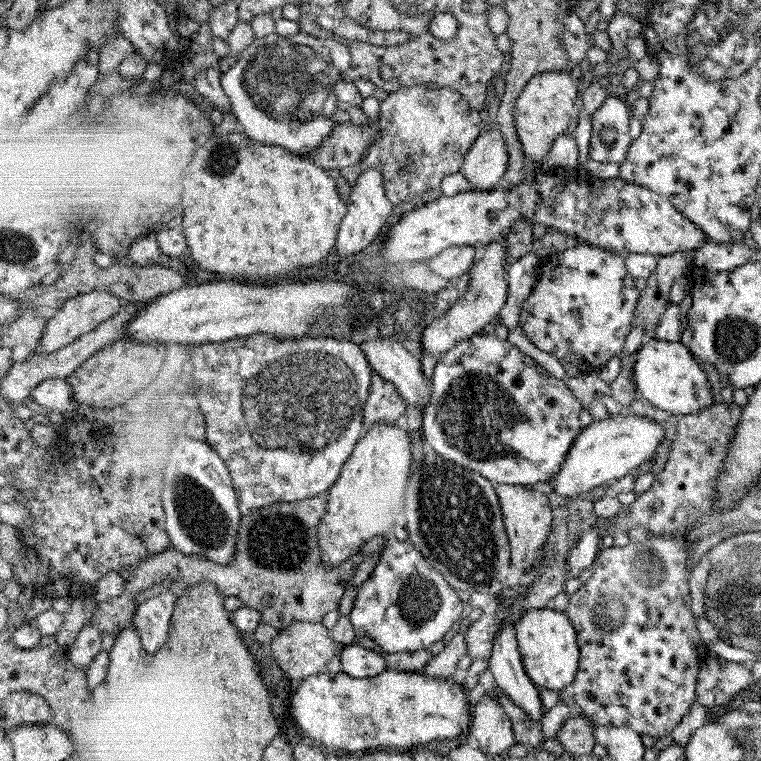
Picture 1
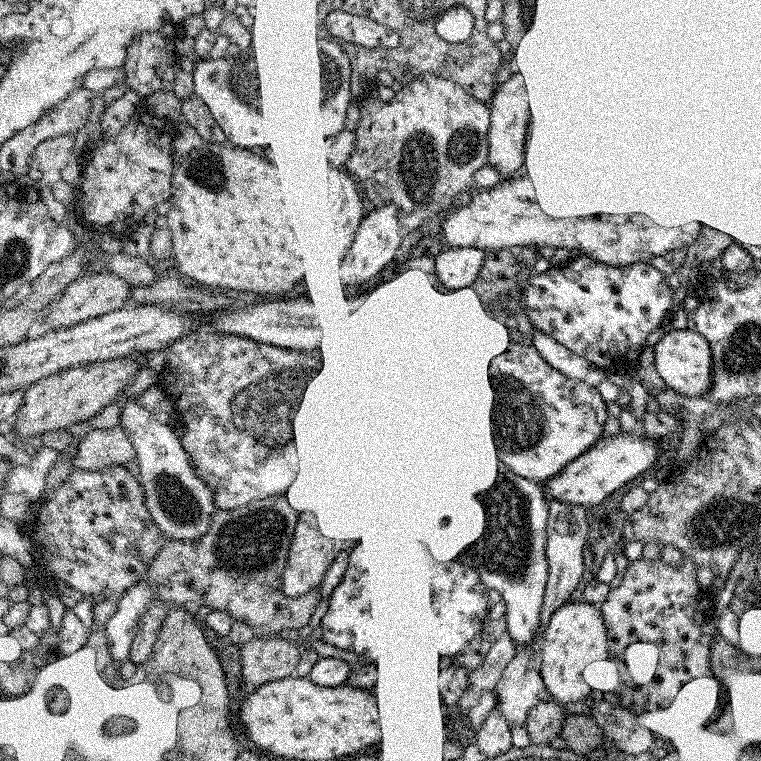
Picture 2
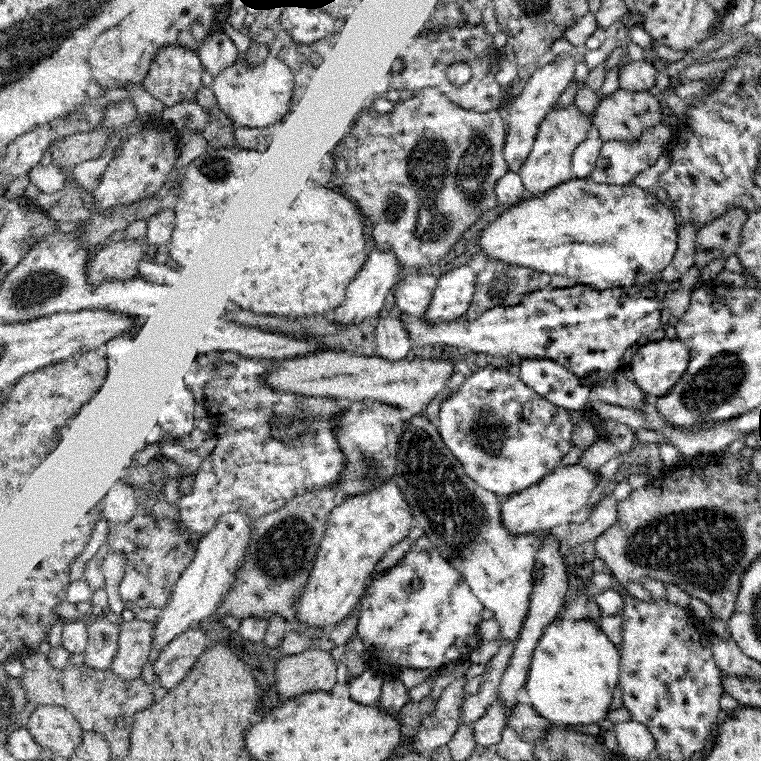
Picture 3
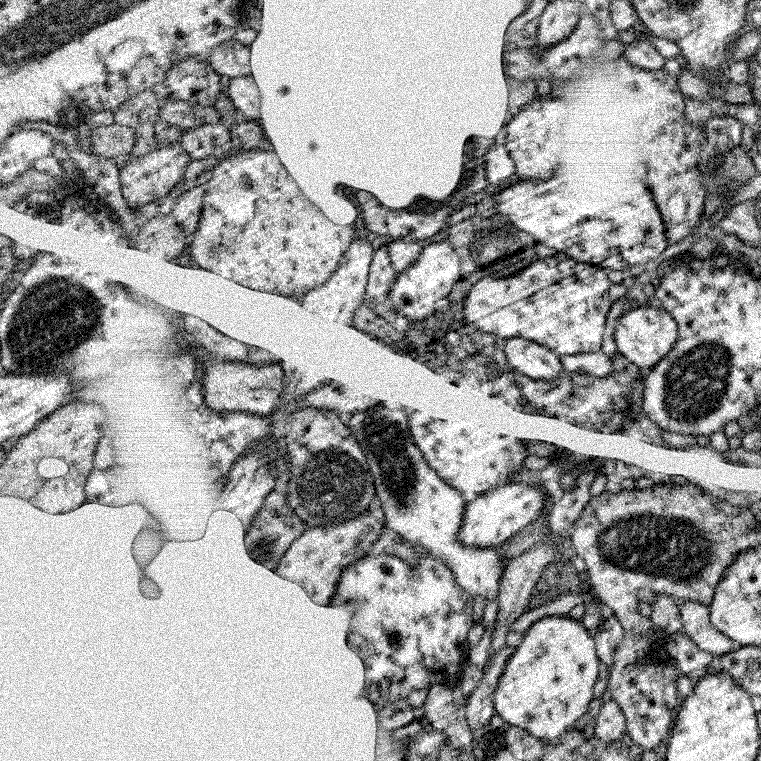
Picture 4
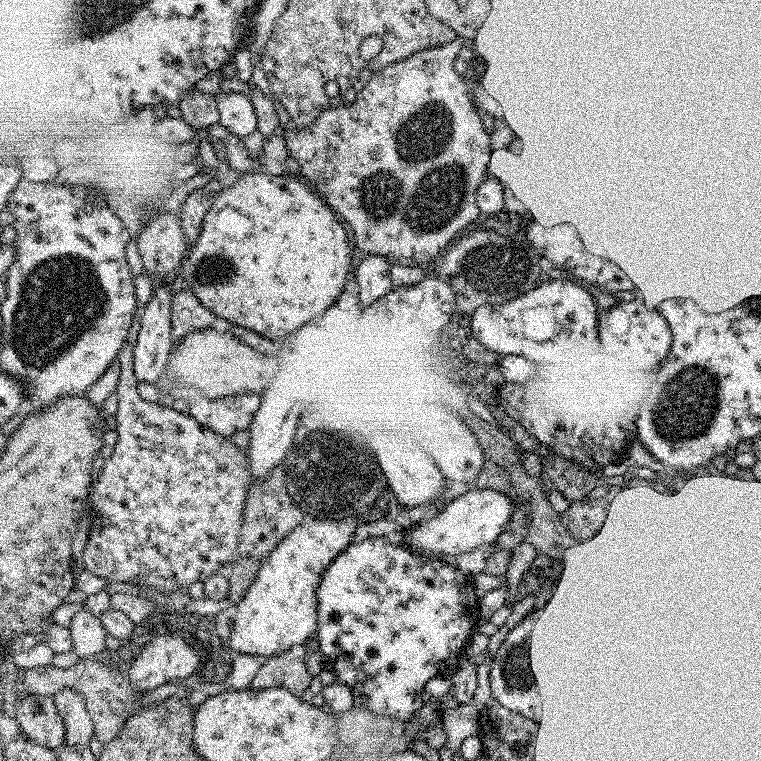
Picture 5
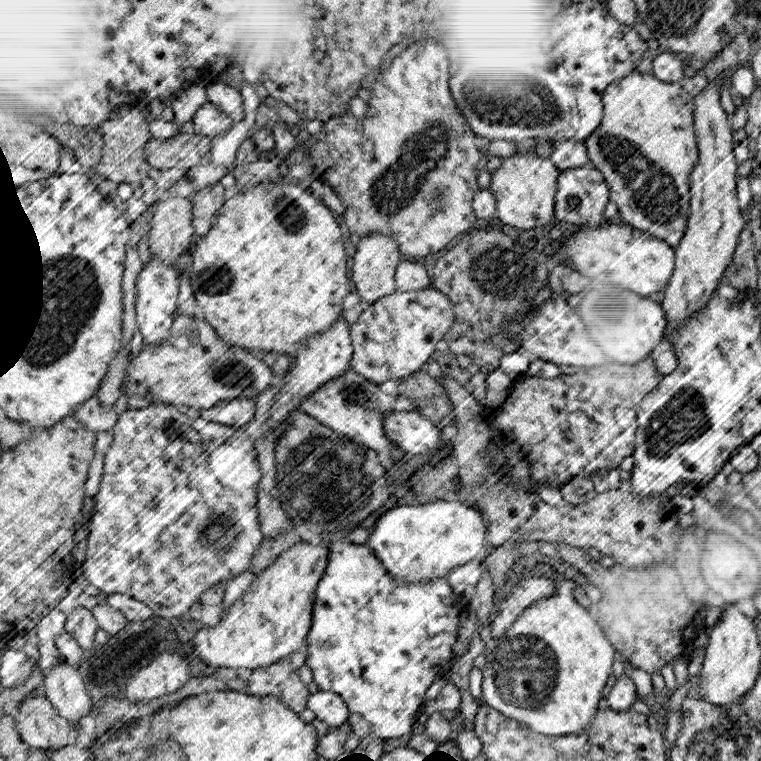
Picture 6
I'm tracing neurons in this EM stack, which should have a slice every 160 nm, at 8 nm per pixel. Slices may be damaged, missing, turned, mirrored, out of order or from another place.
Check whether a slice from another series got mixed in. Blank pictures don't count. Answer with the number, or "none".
none

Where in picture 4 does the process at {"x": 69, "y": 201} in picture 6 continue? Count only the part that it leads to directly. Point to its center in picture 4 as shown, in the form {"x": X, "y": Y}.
{"x": 70, "y": 321}

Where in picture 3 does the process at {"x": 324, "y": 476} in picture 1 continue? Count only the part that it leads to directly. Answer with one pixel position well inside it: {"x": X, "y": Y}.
{"x": 271, "y": 445}

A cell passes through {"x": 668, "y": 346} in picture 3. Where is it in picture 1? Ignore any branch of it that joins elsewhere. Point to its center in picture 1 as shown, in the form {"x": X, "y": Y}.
{"x": 668, "y": 374}

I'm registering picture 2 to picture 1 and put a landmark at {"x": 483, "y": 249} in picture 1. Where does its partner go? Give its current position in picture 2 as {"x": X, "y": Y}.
{"x": 499, "y": 247}

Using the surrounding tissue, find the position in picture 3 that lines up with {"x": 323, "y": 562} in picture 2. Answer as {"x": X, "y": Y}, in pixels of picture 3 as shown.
{"x": 360, "y": 571}

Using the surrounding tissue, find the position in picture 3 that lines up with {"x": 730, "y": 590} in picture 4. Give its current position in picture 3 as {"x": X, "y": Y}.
{"x": 753, "y": 596}

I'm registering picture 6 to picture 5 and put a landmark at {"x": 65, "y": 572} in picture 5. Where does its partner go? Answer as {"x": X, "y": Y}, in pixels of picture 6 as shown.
{"x": 65, "y": 572}

